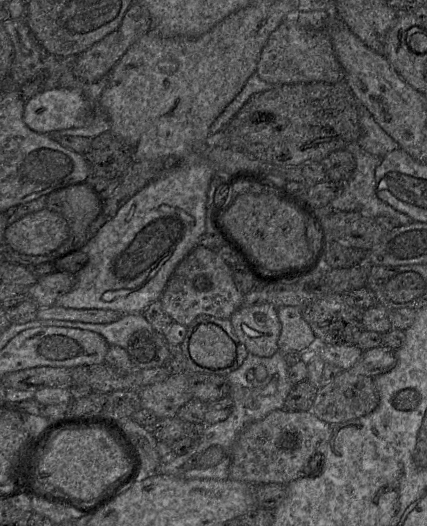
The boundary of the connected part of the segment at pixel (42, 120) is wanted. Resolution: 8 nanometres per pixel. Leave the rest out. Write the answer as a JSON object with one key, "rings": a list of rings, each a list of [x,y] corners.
{"rings":[[[56,87],[26,101],[23,120],[32,131],[49,134],[90,124],[91,108],[79,89]]]}

